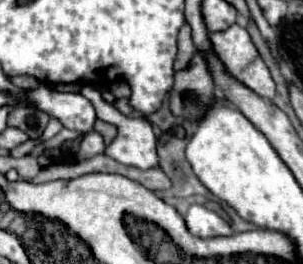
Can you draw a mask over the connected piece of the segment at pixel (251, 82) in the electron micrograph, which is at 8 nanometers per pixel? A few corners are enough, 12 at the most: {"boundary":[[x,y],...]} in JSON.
{"boundary":[[245,27],[211,33],[235,79],[265,99],[275,81]]}

